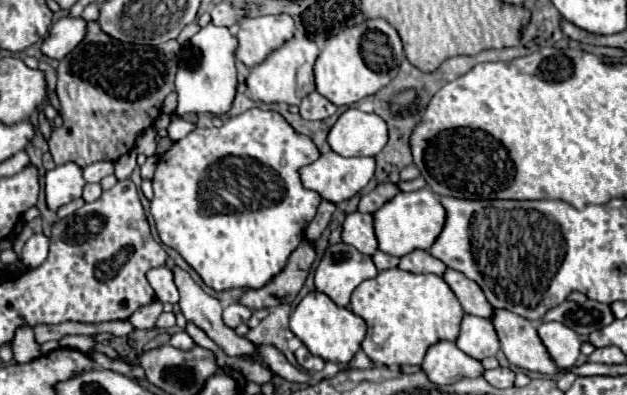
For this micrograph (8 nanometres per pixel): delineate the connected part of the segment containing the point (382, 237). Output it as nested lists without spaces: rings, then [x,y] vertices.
[[[428,188],[414,190],[414,192],[398,192],[394,200],[388,200],[374,216],[374,232],[378,240],[378,248],[392,256],[406,256],[416,248],[428,250],[434,240],[438,238],[444,222],[446,222],[446,210],[440,204],[440,196],[434,194]]]

